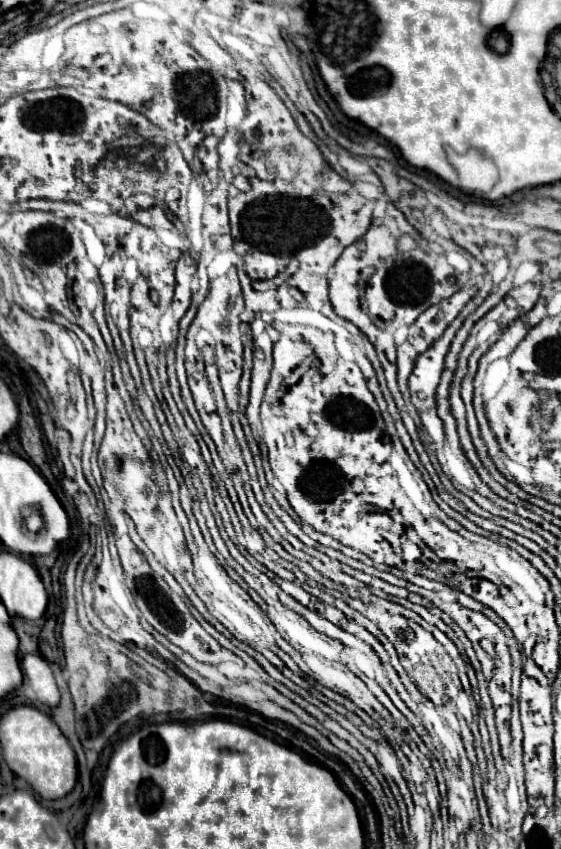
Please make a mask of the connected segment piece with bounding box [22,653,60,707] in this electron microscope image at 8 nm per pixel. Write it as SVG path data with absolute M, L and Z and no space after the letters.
M32 653L24 655L22 657L22 671L28 675L30 685L36 691L36 697L44 705L54 707L60 703L60 693L58 693L52 669L42 655L32 655Z

